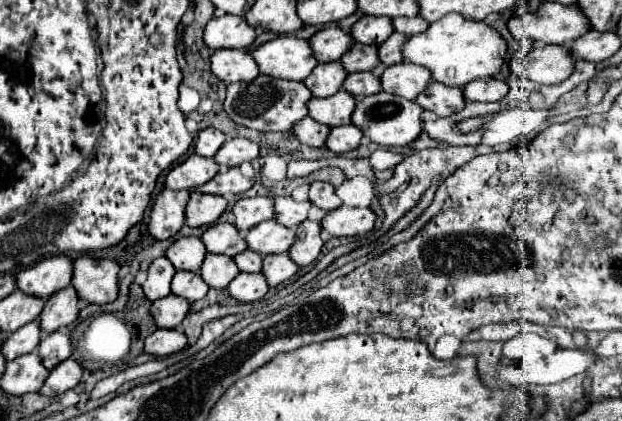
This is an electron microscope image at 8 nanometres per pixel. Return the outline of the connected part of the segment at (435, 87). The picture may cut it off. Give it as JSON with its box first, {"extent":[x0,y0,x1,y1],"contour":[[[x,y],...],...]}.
{"extent":[418,83,466,117],"contour":[[[430,83],[418,97],[418,105],[436,113],[438,117],[448,117],[464,109],[466,101],[462,99],[462,89],[442,87],[442,83]]]}

